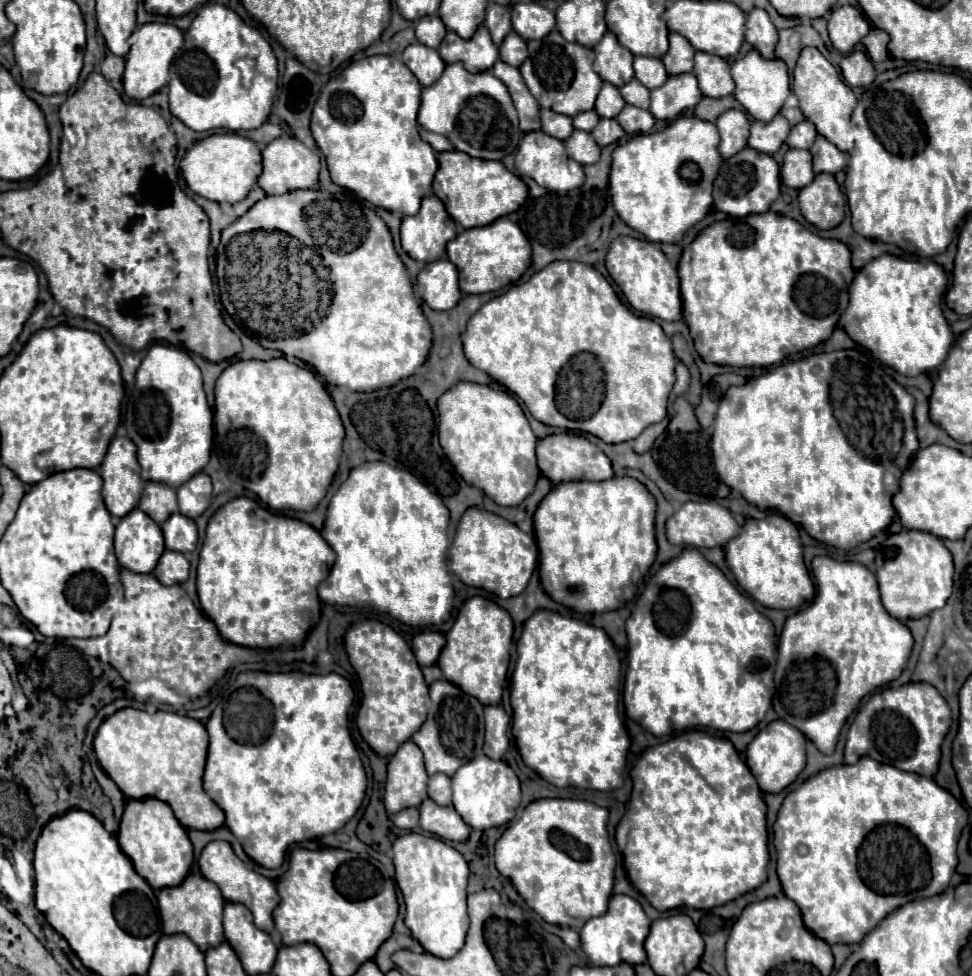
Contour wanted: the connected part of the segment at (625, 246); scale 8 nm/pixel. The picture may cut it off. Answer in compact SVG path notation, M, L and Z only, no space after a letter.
M620 235L612 241L606 255L606 269L612 279L618 283L628 303L646 315L664 319L664 321L680 321L682 319L682 299L680 299L680 281L678 271L666 259L666 255L650 241L634 239Z

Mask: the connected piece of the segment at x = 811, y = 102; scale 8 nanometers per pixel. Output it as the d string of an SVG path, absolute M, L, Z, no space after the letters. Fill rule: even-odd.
M804 47L792 75L792 91L800 101L800 111L804 113L804 117L812 121L816 125L816 131L832 141L840 151L852 151L854 141L850 137L850 115L856 107L856 95L840 79L836 67L816 47Z

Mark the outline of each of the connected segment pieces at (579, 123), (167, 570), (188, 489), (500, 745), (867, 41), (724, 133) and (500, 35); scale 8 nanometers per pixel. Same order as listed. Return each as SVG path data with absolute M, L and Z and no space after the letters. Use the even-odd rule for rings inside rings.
M584 111L584 113L578 113L572 121L574 121L574 127L576 127L576 129L592 131L592 129L598 125L600 117L598 117L598 113L596 113L596 111Z
M164 551L156 565L156 573L152 575L164 585L176 585L188 579L188 571L190 571L190 563L182 553Z
M196 473L190 481L178 487L178 505L180 513L190 519L196 519L206 511L212 499L212 483L206 473Z
M500 705L484 707L486 717L486 739L484 739L484 753L492 759L502 759L504 751L508 749L508 725L510 717Z
M872 27L870 33L864 37L862 43L864 43L870 59L876 63L876 61L888 59L888 41L890 41L888 33L884 33L884 31L878 29L878 27Z
M728 109L716 119L716 127L720 131L720 155L724 159L736 155L740 149L746 147L750 121L744 111Z
M490 3L488 9L486 9L486 21L484 21L484 25L490 31L494 45L500 45L502 39L512 31L508 7L498 5L498 3Z

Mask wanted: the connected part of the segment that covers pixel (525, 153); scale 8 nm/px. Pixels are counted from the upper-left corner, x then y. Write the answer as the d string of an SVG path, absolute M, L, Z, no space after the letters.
M532 131L532 133L526 133L520 147L518 147L518 153L516 153L516 169L520 175L528 175L532 177L540 187L546 187L550 191L570 191L570 189L576 189L584 183L584 171L582 171L582 165L568 159L566 155L566 149L564 149L564 143L556 137L550 137L542 131Z

